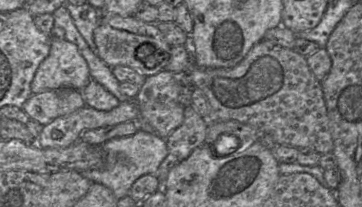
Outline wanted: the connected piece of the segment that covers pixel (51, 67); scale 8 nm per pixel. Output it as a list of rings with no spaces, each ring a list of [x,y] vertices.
[[[53,37],[48,56],[40,63],[31,83],[32,94],[54,89],[82,89],[90,81],[86,60],[77,46],[63,37]]]

